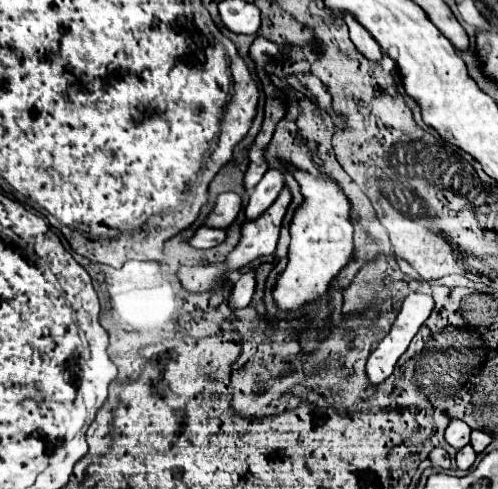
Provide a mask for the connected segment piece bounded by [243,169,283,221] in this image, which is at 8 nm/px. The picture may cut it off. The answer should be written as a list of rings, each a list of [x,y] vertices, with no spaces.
[[[275,169],[267,171],[263,175],[263,179],[251,191],[251,199],[247,201],[247,207],[243,209],[245,219],[253,221],[255,217],[263,215],[273,205],[273,201],[277,199],[281,189],[283,189],[283,175],[281,175],[281,171],[275,171]]]

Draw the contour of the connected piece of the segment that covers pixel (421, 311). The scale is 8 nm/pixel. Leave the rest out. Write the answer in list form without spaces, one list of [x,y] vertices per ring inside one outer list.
[[[409,293],[403,301],[403,307],[391,325],[391,331],[367,359],[367,379],[373,387],[381,385],[395,369],[399,357],[407,351],[413,335],[427,321],[433,309],[433,299],[423,293]]]

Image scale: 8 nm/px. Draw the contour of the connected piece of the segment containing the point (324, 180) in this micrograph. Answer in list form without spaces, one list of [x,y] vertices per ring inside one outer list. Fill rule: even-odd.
[[[281,161],[281,167],[295,177],[303,195],[303,203],[295,209],[289,223],[289,261],[285,271],[277,275],[277,283],[273,287],[273,299],[277,309],[287,313],[293,309],[303,309],[305,305],[329,295],[333,279],[337,279],[337,275],[355,261],[355,245],[351,221],[353,205],[343,193],[341,185],[327,175],[309,173],[293,163]]]

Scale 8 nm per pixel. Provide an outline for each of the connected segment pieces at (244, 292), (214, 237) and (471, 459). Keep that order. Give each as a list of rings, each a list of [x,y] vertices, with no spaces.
[[[249,271],[249,273],[243,273],[239,277],[239,281],[233,283],[231,287],[231,293],[229,293],[229,307],[231,309],[243,309],[251,303],[251,297],[253,297],[253,289],[255,289],[255,273]]]
[[[199,227],[189,239],[187,243],[197,247],[197,249],[209,249],[213,245],[219,245],[225,239],[225,231],[223,229],[209,229],[209,227]]]
[[[465,445],[463,449],[459,449],[455,461],[457,461],[457,467],[459,467],[459,469],[469,471],[471,465],[475,463],[475,451],[473,451],[473,447],[471,447],[471,445]]]

